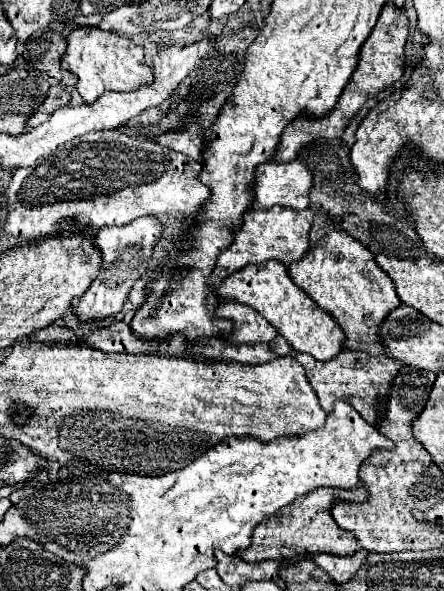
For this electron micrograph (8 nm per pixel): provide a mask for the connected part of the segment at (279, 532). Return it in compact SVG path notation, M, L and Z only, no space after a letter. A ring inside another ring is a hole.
M317 488L315 492L309 492L307 496L299 496L299 500L293 500L271 518L271 522L261 524L255 530L255 546L249 546L245 550L239 550L237 556L247 562L263 562L263 560L281 560L281 558L295 558L305 554L333 554L333 556L351 556L359 542L355 536L343 528L339 528L331 516L331 504L335 500L347 500L347 502L363 502L367 496L365 488L357 490L343 490L343 488Z

